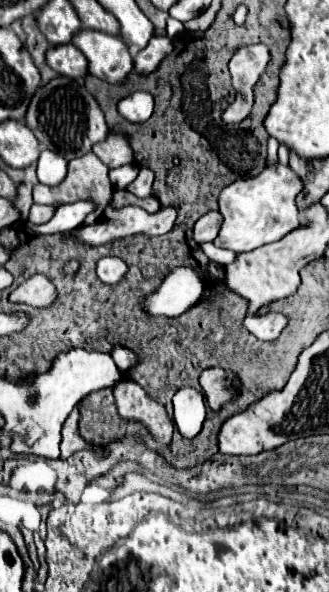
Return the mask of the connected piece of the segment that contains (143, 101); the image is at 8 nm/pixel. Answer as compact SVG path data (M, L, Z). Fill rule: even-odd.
M148 92L130 94L118 104L118 112L128 122L146 122L152 116L152 108L154 108L154 98Z

